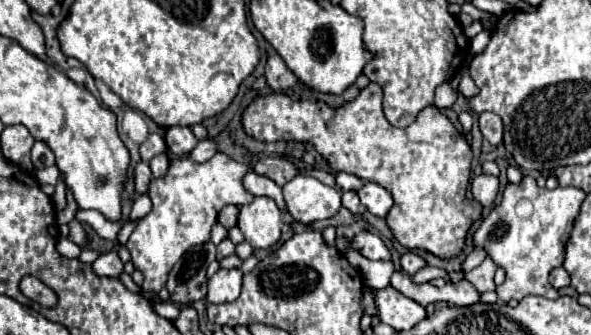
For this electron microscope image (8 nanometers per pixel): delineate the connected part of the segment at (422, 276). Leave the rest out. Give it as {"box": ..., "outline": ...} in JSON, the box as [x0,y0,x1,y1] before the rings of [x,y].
{"box":[412,266,450,284],"outline":[[[426,266],[423,269],[419,270],[415,275],[413,275],[412,280],[416,284],[422,284],[429,282],[431,279],[439,277],[445,279],[447,282],[450,282],[448,273],[445,270],[436,267]]]}

